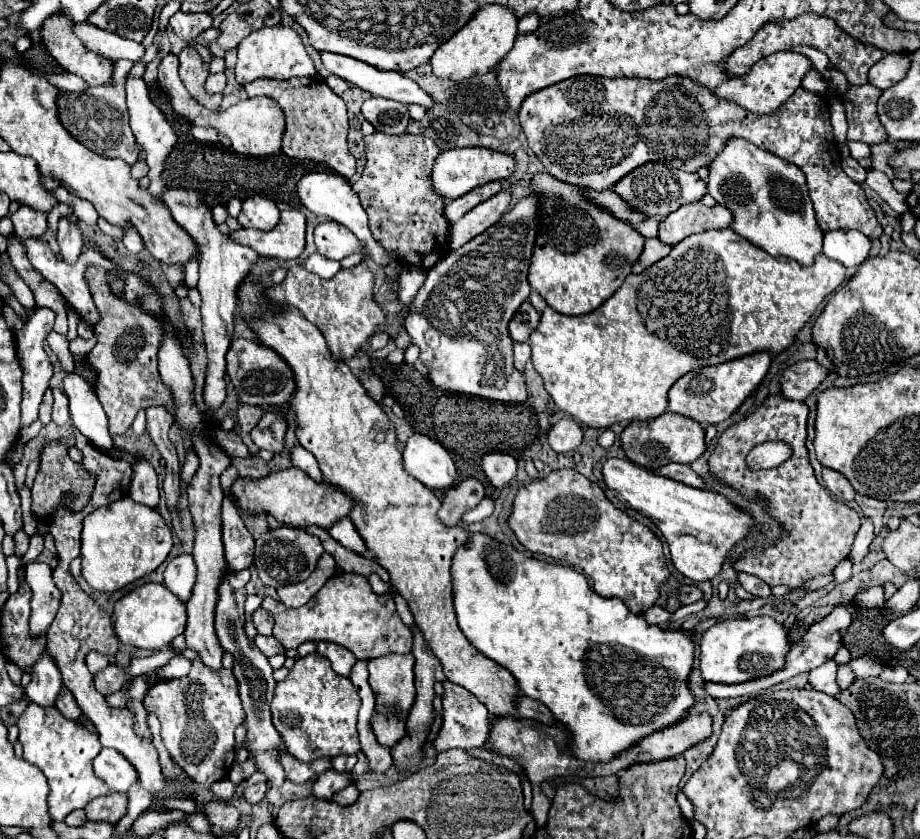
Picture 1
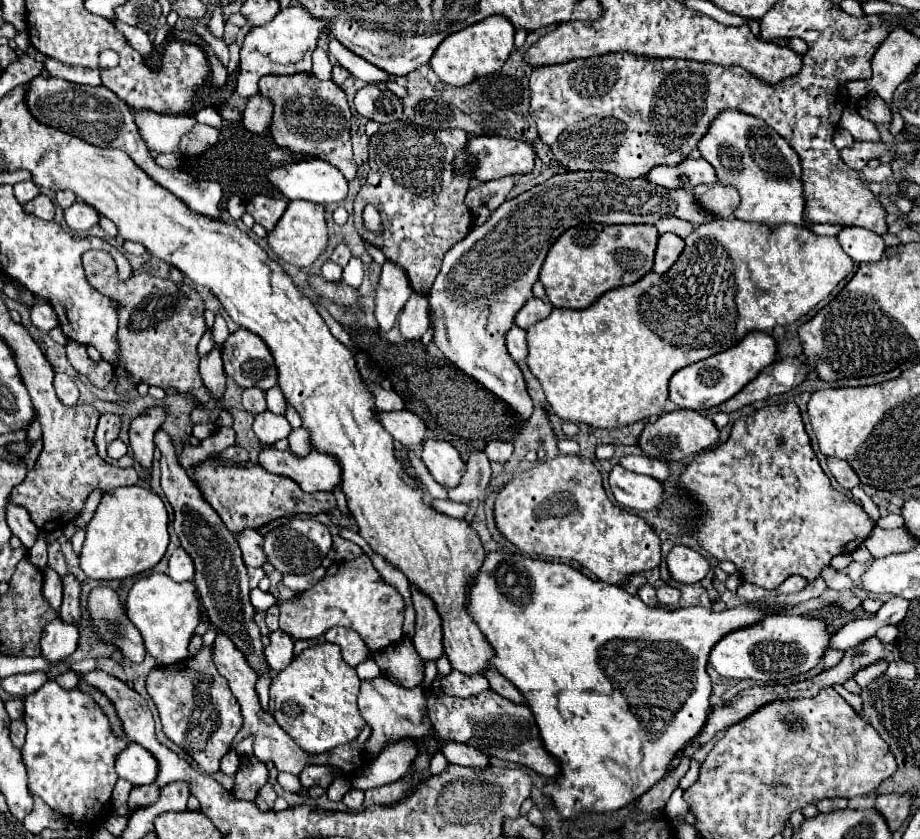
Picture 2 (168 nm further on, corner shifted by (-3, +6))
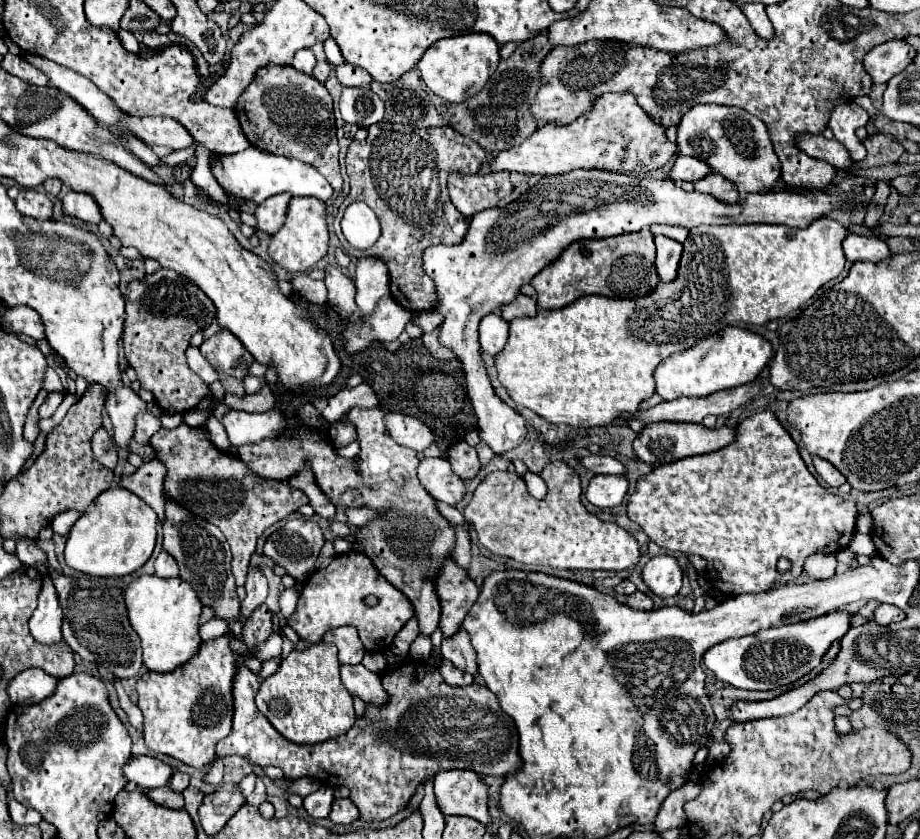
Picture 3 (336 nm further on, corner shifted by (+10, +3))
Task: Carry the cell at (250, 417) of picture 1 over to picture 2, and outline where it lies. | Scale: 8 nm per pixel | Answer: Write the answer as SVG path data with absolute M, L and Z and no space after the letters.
M247 388L243 392L243 408L249 414L259 414L263 408L267 408L267 404L265 404L265 392L257 390L257 388Z

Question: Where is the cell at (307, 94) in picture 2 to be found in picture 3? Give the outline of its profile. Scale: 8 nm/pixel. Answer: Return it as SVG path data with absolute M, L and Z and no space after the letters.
M266 65L258 69L252 83L238 97L234 113L242 133L246 133L246 139L254 147L274 155L300 159L316 167L334 191L342 189L332 97L312 75L306 75L292 65Z

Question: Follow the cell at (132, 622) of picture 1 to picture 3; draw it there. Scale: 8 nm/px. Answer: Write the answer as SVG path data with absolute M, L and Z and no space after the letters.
M140 575L128 585L124 599L128 619L142 641L144 665L150 671L174 671L198 653L202 645L198 627L204 605L198 601L198 595L188 581L182 581L180 577L160 579L156 575Z

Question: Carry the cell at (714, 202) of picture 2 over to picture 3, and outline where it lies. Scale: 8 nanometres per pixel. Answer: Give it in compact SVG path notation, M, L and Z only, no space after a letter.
M710 173L706 175L704 179L698 179L694 183L696 191L700 193L710 193L714 195L716 199L720 201L726 201L726 203L736 203L738 201L738 189L734 189L734 183L732 181L726 181L722 175L718 173Z

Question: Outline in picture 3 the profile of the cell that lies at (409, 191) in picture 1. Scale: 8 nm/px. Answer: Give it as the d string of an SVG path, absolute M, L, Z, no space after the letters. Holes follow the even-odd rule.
M382 121L368 127L368 137L362 143L350 143L346 155L350 193L334 217L336 235L348 255L378 255L388 265L390 293L406 311L420 313L438 305L432 279L428 279L422 269L424 249L438 243L462 243L470 225L470 219L458 213L448 197L448 173L478 173L484 161L486 151L476 141L452 131L450 127L410 129L402 123ZM354 201L364 201L376 213L382 227L380 239L364 253L358 253L358 249L352 247L340 231L342 213Z

